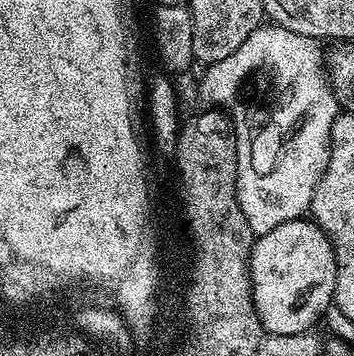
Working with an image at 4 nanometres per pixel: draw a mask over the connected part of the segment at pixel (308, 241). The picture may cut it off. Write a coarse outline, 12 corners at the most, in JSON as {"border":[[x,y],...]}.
{"border":[[312,219],[249,256],[262,330],[299,335],[333,305],[337,260]]}

